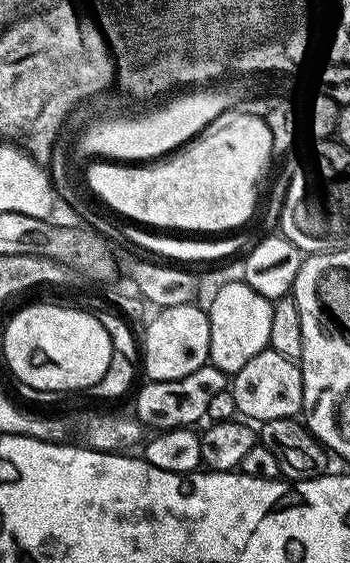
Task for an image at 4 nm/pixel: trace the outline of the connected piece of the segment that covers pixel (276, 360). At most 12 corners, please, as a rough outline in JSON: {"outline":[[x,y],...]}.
{"outline":[[267,349],[232,376],[238,415],[302,409],[302,369]]}

